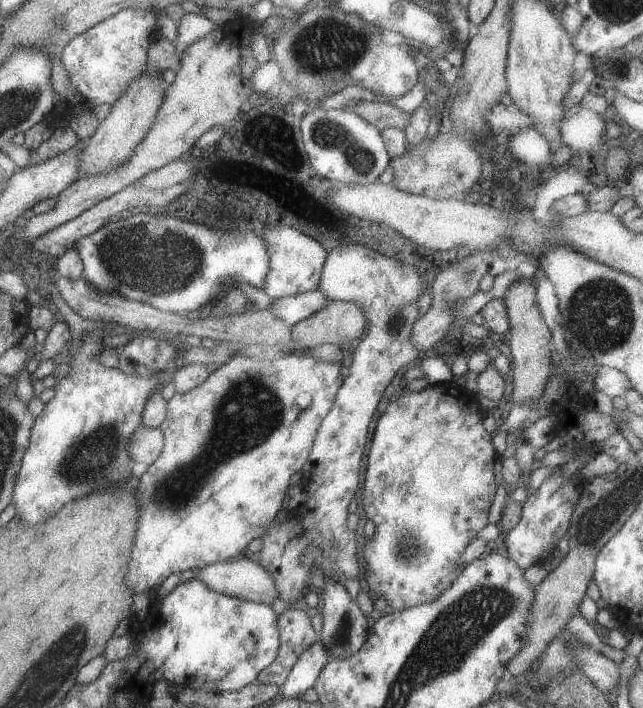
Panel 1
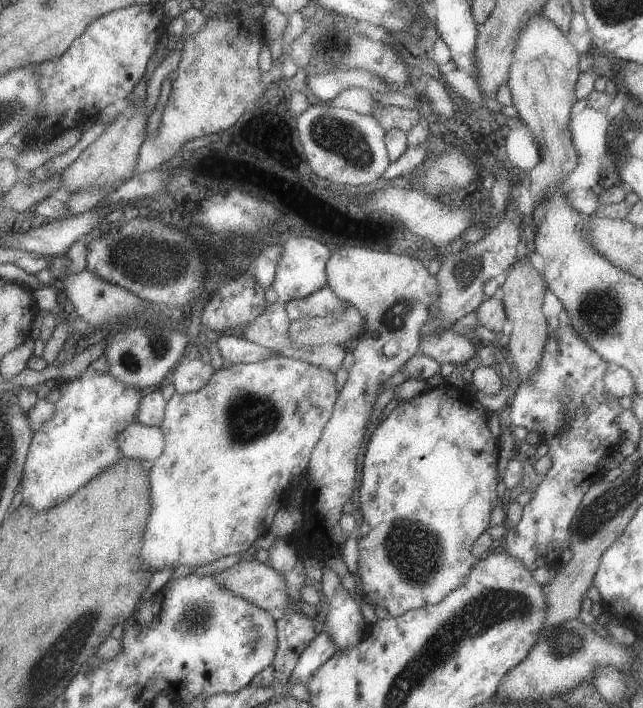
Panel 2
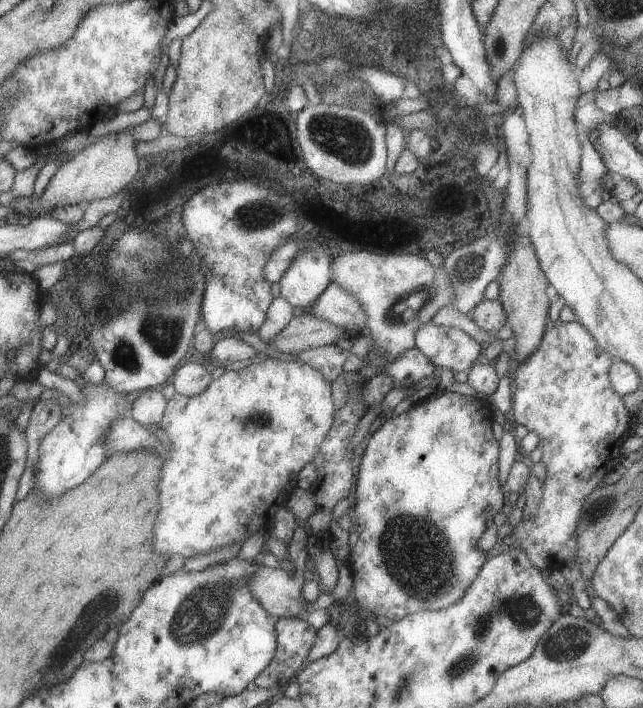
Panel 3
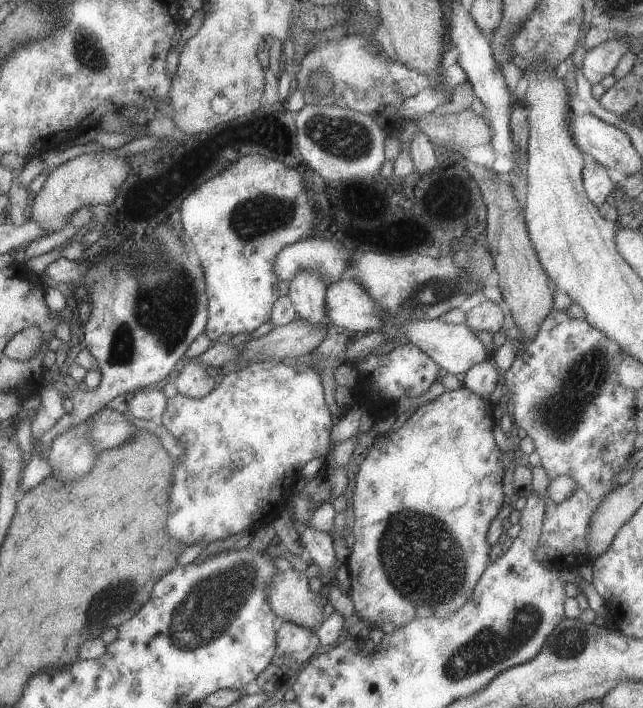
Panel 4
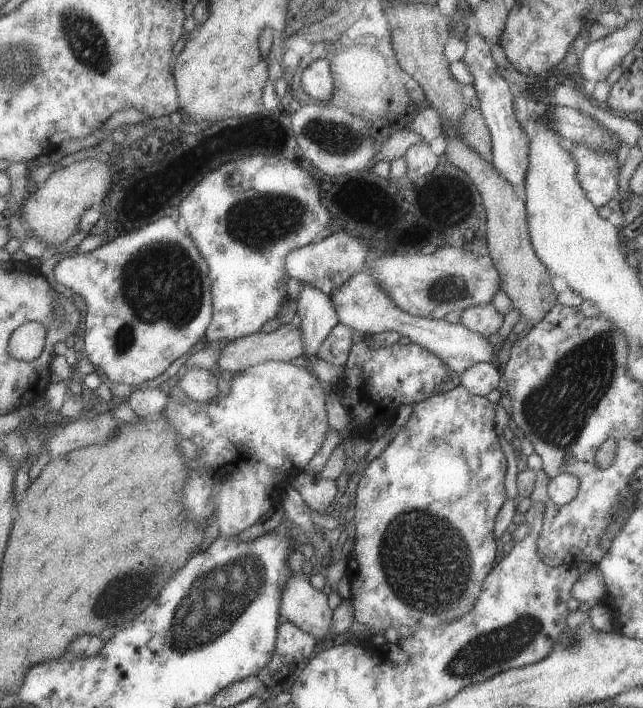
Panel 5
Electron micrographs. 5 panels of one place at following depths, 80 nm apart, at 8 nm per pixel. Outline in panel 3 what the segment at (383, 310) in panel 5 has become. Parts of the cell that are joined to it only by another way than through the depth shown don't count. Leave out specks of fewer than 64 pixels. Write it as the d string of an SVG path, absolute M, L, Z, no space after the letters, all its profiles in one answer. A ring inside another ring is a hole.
M330 281L307 312L343 329L359 330L366 324L366 312L359 301L337 283ZM427 321L414 330L414 346L424 352L438 368L451 372L469 370L481 354L479 343L456 327Z

